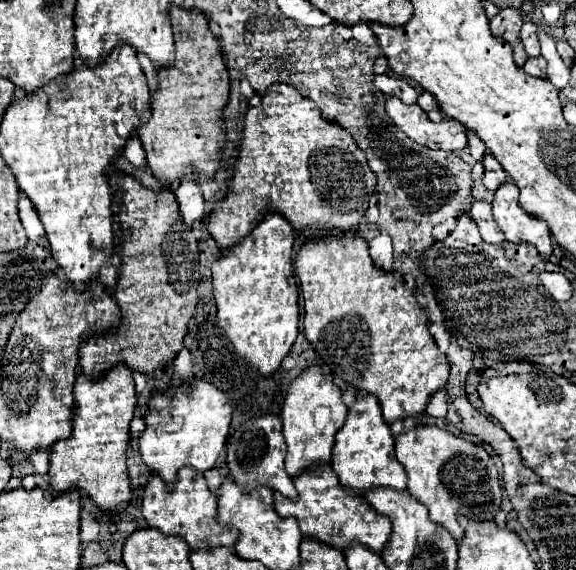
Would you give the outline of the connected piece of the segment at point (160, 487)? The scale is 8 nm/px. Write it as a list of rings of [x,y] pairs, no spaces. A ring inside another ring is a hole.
[[[185,466],[185,470],[181,470],[177,476],[177,486],[173,490],[165,490],[165,482],[151,476],[145,486],[141,510],[151,528],[157,528],[167,536],[181,536],[191,546],[191,550],[195,550],[197,544],[205,544],[205,550],[213,550],[217,546],[233,548],[239,538],[237,530],[225,530],[217,524],[217,498],[209,492],[203,474],[189,470],[189,466]]]

